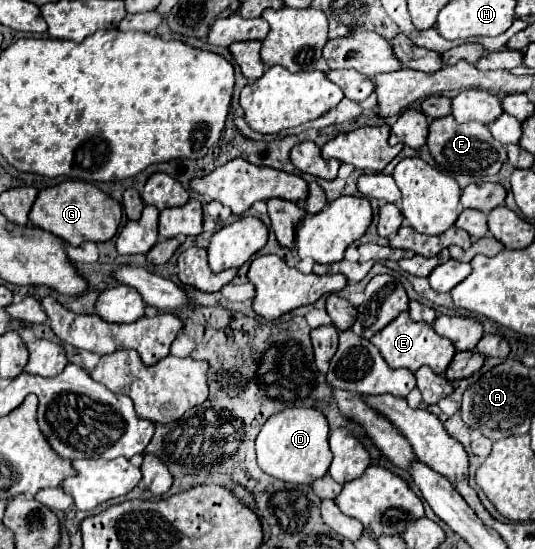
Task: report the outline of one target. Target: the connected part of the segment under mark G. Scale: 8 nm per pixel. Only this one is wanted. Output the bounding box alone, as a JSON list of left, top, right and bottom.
[30,179,122,245]

